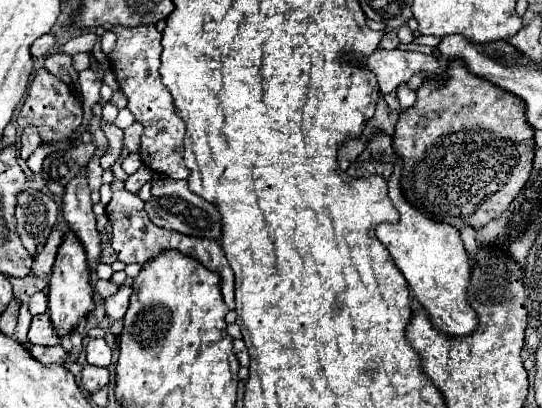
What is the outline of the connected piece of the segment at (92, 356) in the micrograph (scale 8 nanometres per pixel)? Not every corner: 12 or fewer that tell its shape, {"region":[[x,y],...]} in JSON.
{"region":[[90,339],[86,361],[96,367],[110,365],[112,351],[104,339]]}

